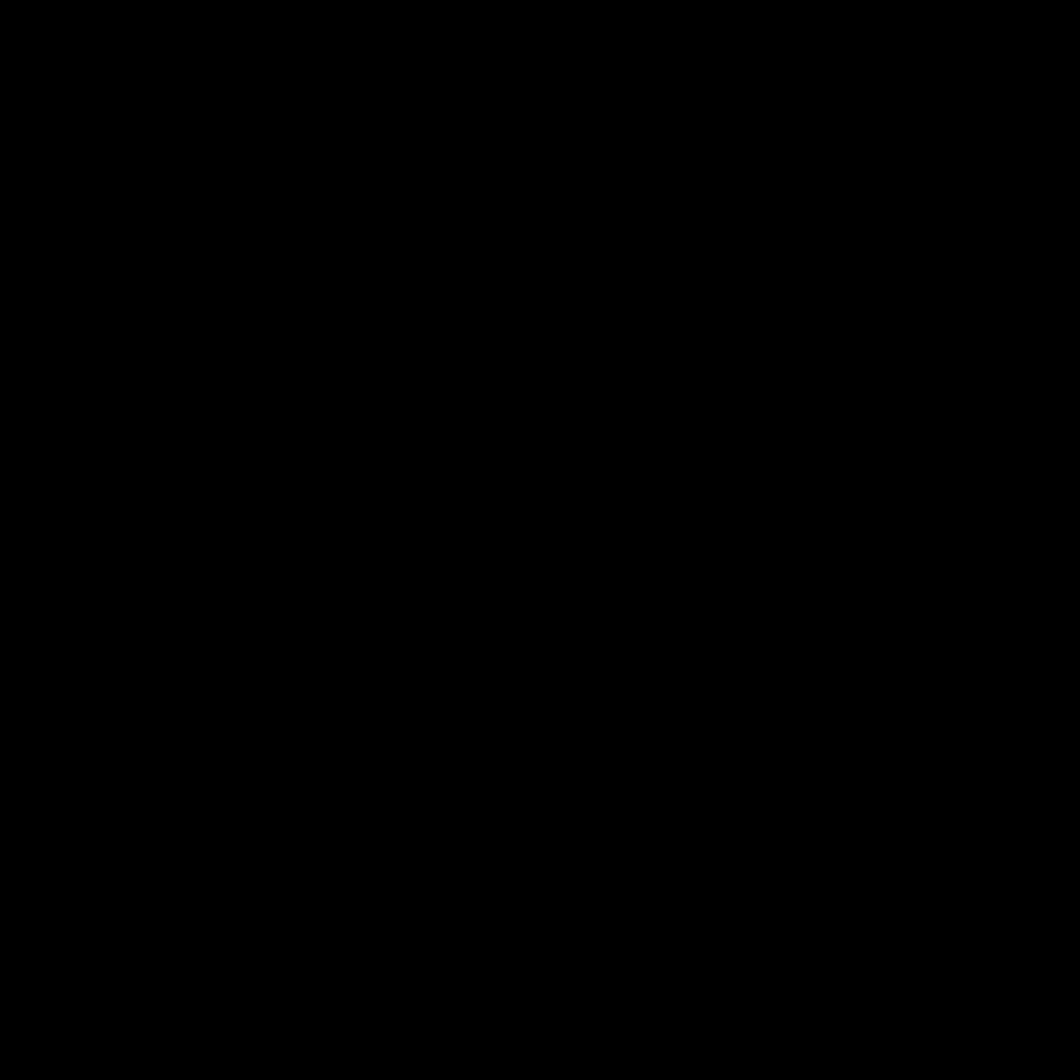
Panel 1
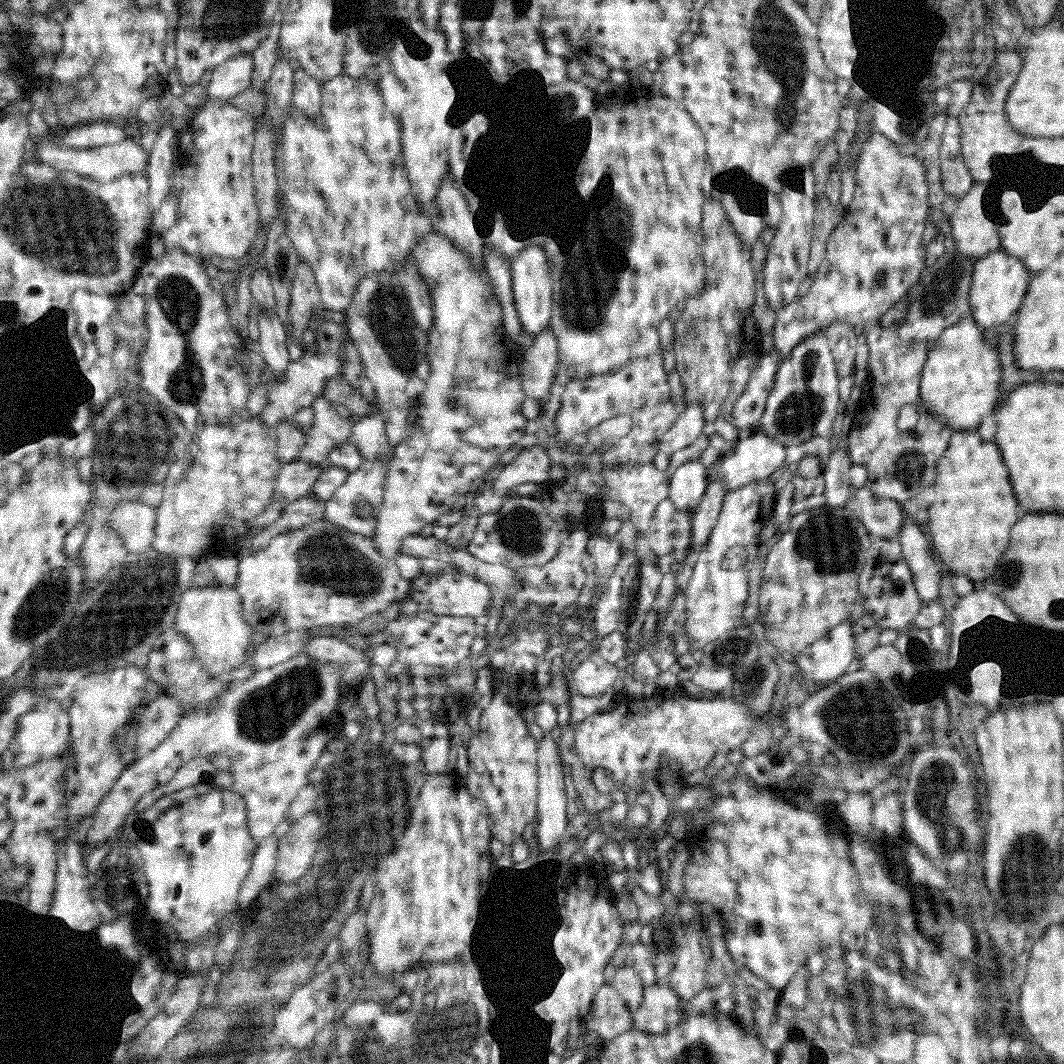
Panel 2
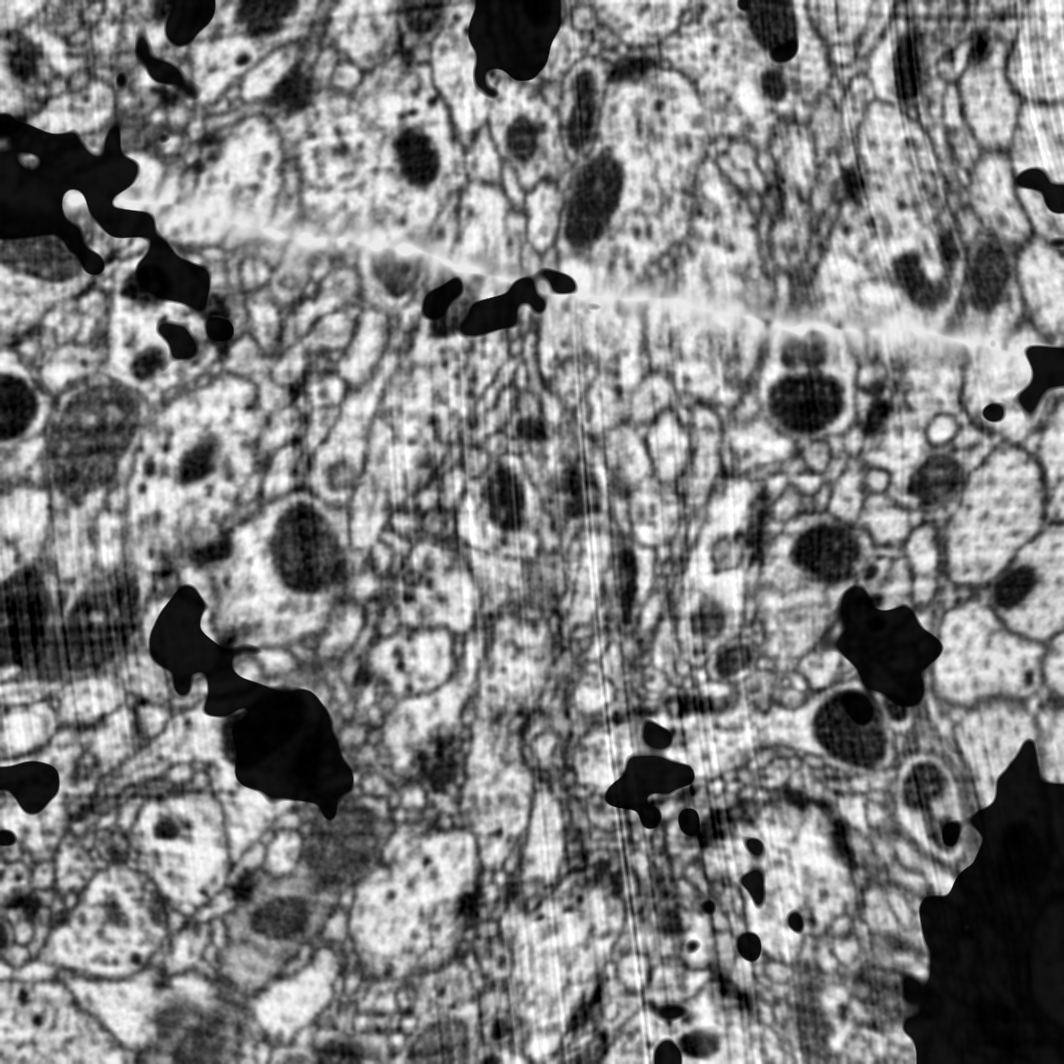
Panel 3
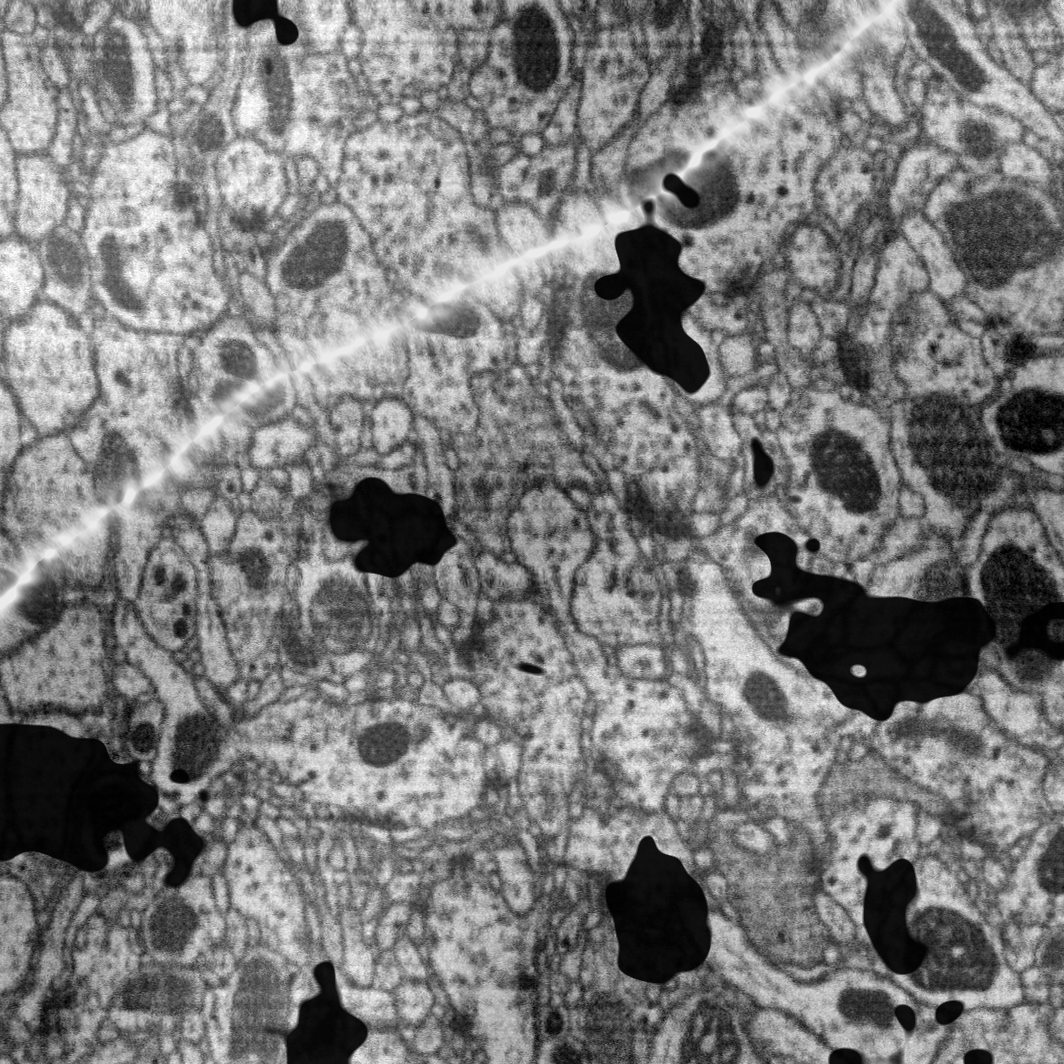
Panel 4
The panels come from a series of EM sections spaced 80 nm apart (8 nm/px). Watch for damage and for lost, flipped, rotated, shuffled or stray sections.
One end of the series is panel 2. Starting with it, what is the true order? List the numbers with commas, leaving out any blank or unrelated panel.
2, 3, 4

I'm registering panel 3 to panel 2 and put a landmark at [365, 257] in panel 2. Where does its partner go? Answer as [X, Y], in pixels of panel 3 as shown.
[399, 211]

